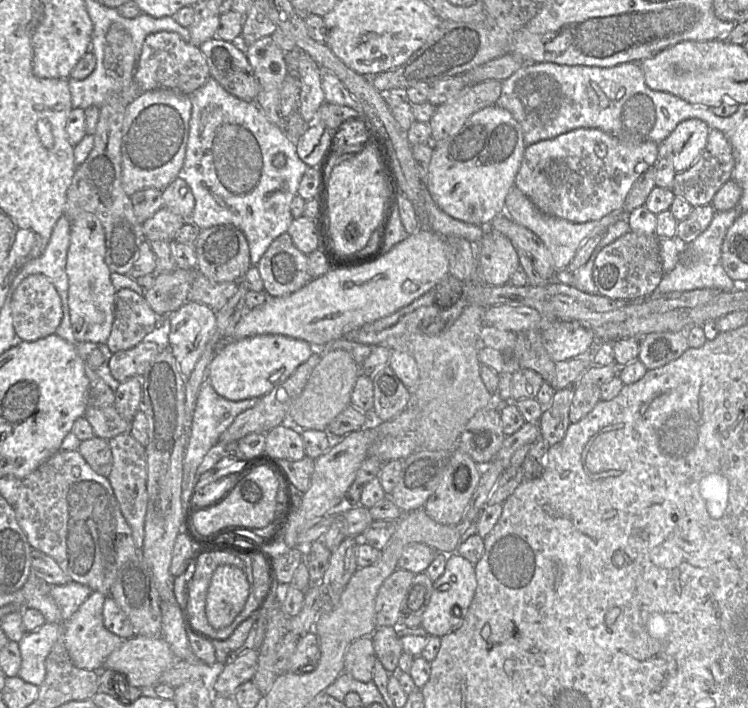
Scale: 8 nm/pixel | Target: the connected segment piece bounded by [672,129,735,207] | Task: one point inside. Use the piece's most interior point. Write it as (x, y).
(698, 184)

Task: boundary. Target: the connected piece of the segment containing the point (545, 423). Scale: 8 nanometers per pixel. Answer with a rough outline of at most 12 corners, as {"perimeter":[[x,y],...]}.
{"perimeter":[[574,387],[556,390],[538,425],[540,438],[559,443],[571,423]]}

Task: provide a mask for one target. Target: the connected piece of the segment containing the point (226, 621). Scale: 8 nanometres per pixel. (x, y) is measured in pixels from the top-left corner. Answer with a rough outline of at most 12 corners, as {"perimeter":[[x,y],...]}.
{"perimeter":[[218,566],[205,594],[214,629],[229,626],[249,596],[245,573]]}

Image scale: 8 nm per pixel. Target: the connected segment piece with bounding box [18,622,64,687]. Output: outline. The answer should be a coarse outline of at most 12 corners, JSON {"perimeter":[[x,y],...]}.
{"perimeter":[[46,622],[18,642],[18,676],[39,687],[64,622]]}

